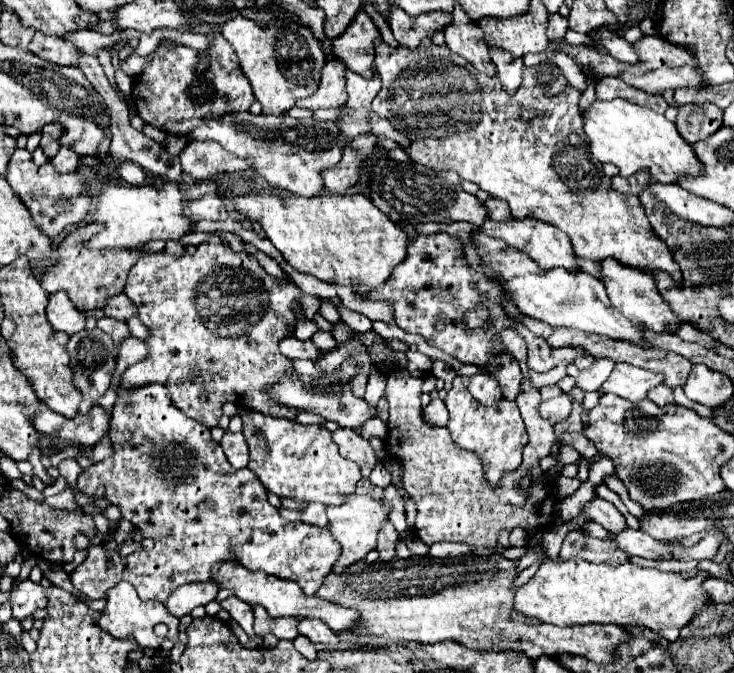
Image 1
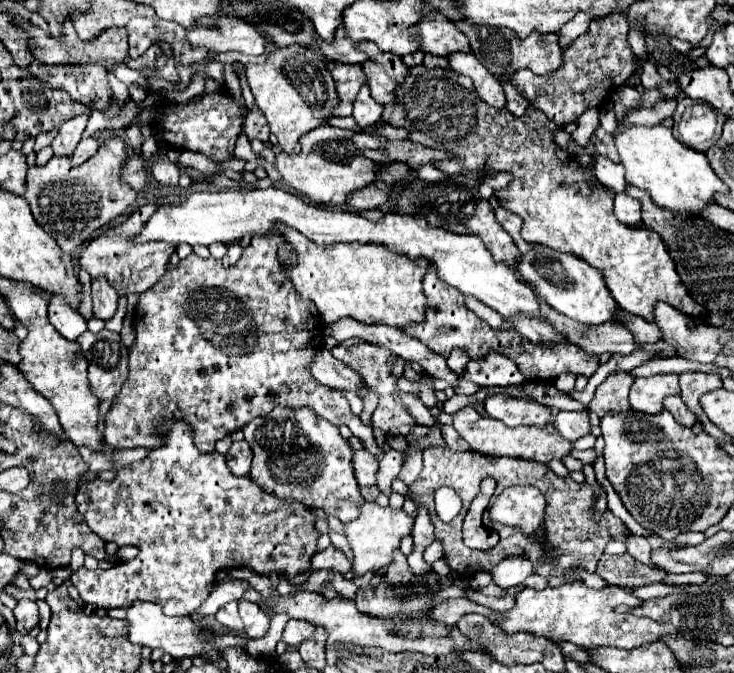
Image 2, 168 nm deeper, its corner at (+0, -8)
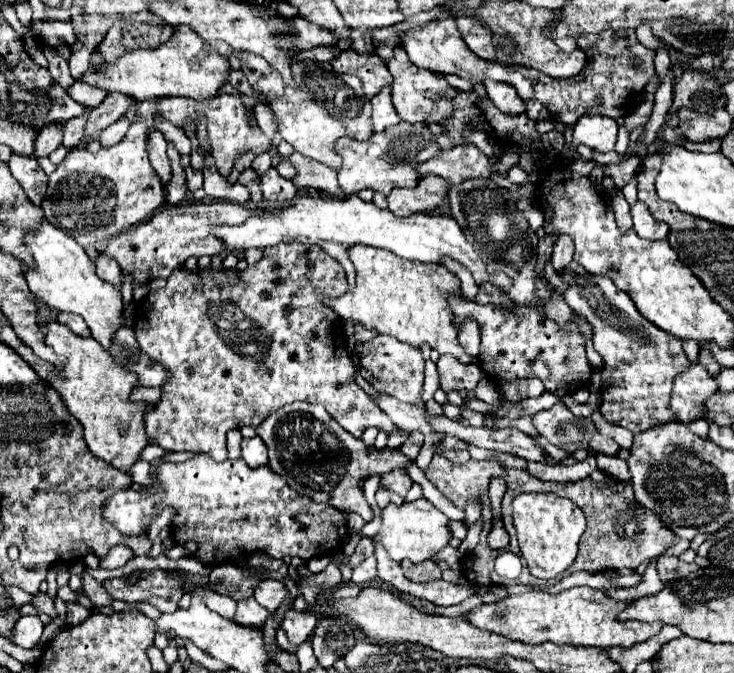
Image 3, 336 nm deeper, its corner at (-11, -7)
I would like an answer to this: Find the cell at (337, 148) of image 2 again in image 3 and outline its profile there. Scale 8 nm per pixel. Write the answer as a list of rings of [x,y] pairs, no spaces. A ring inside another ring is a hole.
[[[401,121],[383,133],[373,133],[367,141],[341,137],[335,141],[335,153],[343,159],[343,165],[337,169],[339,187],[347,197],[357,195],[363,189],[389,195],[389,191],[395,187],[415,187],[415,179],[419,179],[415,163],[427,161],[439,151],[441,149],[433,141],[433,133],[425,123]]]

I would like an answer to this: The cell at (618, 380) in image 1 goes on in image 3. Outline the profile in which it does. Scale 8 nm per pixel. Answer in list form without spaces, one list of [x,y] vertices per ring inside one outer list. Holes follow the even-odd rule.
[[[691,363],[683,373],[679,373],[673,381],[673,393],[669,409],[675,419],[683,419],[691,423],[699,417],[699,407],[703,407],[703,399],[715,393],[715,379],[707,373],[703,365]]]

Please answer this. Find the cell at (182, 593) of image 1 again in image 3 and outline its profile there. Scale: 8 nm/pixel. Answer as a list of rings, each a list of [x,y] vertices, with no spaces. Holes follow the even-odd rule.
[[[263,579],[253,589],[253,597],[267,611],[275,611],[287,599],[287,591],[285,591],[285,585],[283,583],[279,583],[275,579]]]

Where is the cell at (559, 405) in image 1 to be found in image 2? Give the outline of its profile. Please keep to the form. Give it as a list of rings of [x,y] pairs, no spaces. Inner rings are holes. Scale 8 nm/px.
[[[562,410],[560,414],[556,414],[556,424],[554,428],[566,438],[566,440],[578,440],[586,434],[590,434],[590,418],[588,412],[570,412],[570,410]]]

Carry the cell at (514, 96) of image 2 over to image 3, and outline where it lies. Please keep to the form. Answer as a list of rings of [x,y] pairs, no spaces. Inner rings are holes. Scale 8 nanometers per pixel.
[[[527,103],[527,117],[533,121],[549,119],[549,111],[541,103]]]

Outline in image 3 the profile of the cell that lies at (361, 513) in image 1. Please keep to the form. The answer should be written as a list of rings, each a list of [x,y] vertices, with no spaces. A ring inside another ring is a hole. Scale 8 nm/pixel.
[[[427,499],[403,503],[401,507],[391,503],[385,509],[381,509],[381,529],[373,537],[373,541],[381,543],[385,547],[385,551],[389,553],[389,557],[397,563],[401,563],[403,559],[411,559],[411,561],[419,563],[419,561],[431,559],[435,551],[439,551],[441,547],[447,545],[447,541],[451,539],[447,523],[449,523],[449,519],[441,511],[437,511],[433,507],[433,503],[429,503]]]

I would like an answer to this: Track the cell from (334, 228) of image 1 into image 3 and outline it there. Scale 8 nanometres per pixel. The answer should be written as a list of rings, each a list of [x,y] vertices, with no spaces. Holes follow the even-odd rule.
[[[353,245],[349,249],[349,259],[357,271],[355,289],[335,299],[323,299],[323,303],[343,321],[353,321],[355,325],[361,323],[367,329],[373,327],[379,333],[393,335],[413,347],[429,343],[439,353],[449,353],[461,363],[471,363],[471,357],[459,345],[453,313],[447,303],[449,293],[459,293],[459,279],[451,271],[443,265],[427,267],[425,263],[403,261],[397,255],[391,255],[391,251],[379,251],[365,245]]]

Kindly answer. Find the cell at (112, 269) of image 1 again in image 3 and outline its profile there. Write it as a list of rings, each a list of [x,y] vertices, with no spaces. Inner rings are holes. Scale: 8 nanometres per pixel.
[[[193,201],[187,205],[169,205],[137,227],[131,227],[129,231],[113,237],[107,243],[103,255],[115,259],[123,275],[131,277],[133,289],[137,289],[147,285],[151,279],[165,279],[173,269],[183,267],[189,257],[199,259],[201,255],[211,257],[215,253],[227,251],[227,247],[223,247],[223,243],[219,243],[219,239],[215,239],[215,235],[211,235],[207,227],[211,227],[211,223],[243,223],[243,219],[251,215],[251,211],[257,211],[257,207],[243,207],[231,201]]]

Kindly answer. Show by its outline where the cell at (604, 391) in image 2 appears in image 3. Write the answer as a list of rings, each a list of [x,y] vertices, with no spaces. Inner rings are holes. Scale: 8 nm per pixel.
[[[573,261],[565,273],[559,273],[559,277],[567,283],[567,289],[563,293],[565,301],[593,327],[595,351],[601,353],[605,361],[601,369],[601,415],[607,421],[621,425],[633,433],[645,431],[647,427],[659,423],[667,423],[667,419],[675,419],[669,411],[671,381],[679,371],[685,371],[689,367],[689,359],[681,349],[681,341],[649,323],[637,311],[629,295],[617,289],[611,277],[593,275],[585,269],[583,275],[579,275],[577,269],[581,267]]]

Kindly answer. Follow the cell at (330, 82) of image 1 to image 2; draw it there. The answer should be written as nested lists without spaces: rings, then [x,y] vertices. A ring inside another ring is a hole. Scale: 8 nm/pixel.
[[[328,62],[326,68],[334,76],[338,96],[340,96],[340,104],[336,106],[336,116],[350,116],[352,114],[352,104],[354,104],[360,88],[366,84],[362,64]]]

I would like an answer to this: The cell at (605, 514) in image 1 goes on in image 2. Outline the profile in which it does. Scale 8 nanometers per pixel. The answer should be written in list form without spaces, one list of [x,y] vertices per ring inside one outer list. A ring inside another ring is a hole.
[[[632,536],[632,538],[626,542],[626,548],[628,548],[628,554],[634,556],[636,560],[640,560],[642,564],[648,564],[650,568],[656,568],[656,566],[652,564],[652,558],[650,558],[652,546],[650,546],[650,542],[648,542],[646,538]]]

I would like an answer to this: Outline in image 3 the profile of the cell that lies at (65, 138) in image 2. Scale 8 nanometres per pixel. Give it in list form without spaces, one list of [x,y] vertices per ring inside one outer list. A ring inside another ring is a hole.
[[[109,93],[105,99],[103,99],[103,103],[99,105],[99,107],[95,107],[91,113],[89,113],[89,119],[87,119],[87,123],[85,123],[85,141],[89,141],[89,139],[97,139],[99,137],[99,133],[107,127],[107,125],[111,125],[111,123],[115,123],[125,111],[127,111],[127,107],[133,103],[133,99],[127,99],[127,95],[119,95],[119,93]]]

